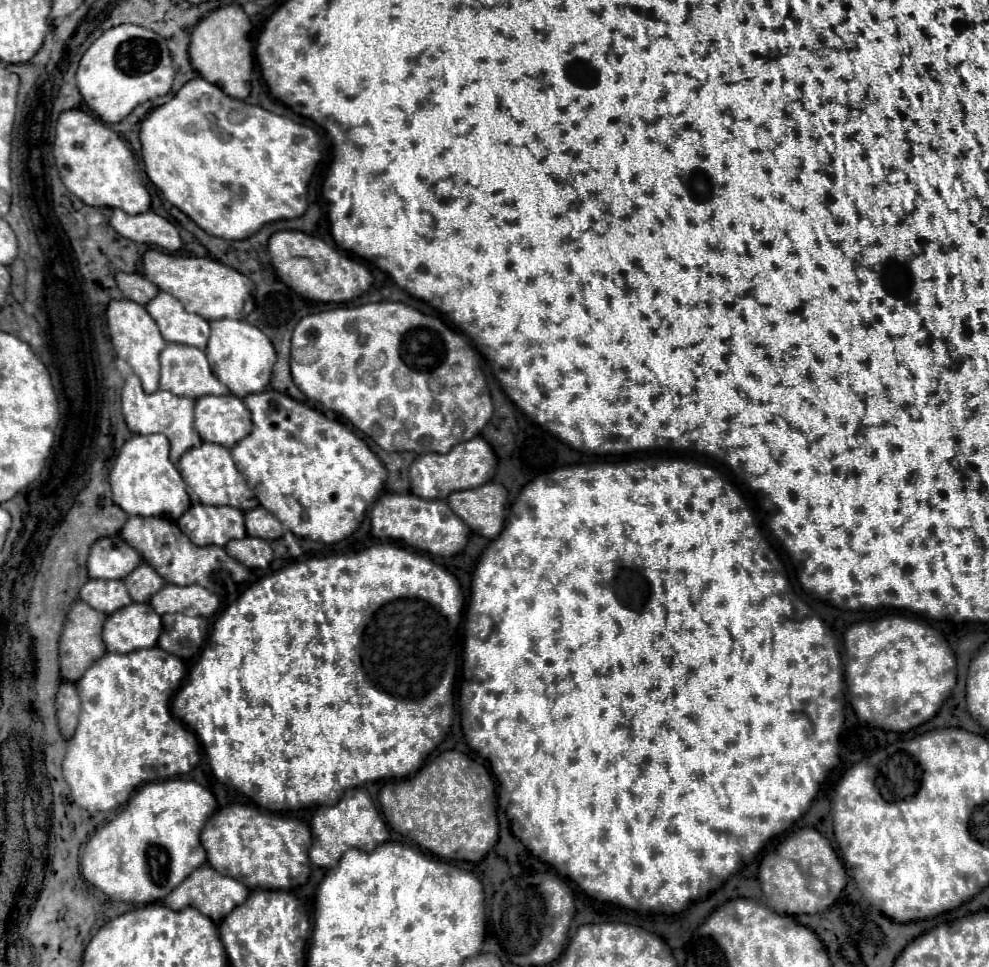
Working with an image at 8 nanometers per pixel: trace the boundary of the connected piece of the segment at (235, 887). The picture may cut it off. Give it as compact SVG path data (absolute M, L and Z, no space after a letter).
M203 864L199 866L189 878L183 880L183 884L179 884L165 900L163 904L171 910L181 910L185 906L193 906L197 908L199 912L203 912L205 916L209 916L215 924L219 924L223 920L223 916L227 916L233 908L237 908L239 904L243 904L249 896L249 888L235 880L235 878L229 878L229 876L221 876L219 872L215 872L209 864Z

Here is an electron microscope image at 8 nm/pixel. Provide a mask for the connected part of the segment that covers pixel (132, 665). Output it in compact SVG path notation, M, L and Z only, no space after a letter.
M159 646L135 650L131 654L103 654L75 684L81 698L81 714L75 736L67 742L67 756L63 760L63 776L71 788L73 800L89 812L109 812L125 804L137 786L153 780L167 780L175 774L191 772L199 762L197 736L173 718L169 702L179 690L185 676L181 658L163 652Z

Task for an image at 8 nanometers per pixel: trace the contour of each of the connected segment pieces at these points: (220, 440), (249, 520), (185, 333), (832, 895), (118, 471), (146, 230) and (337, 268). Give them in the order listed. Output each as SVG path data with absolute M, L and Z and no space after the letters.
M235 394L203 396L195 404L195 430L203 442L233 448L251 428L251 412Z
M263 506L245 512L245 528L249 536L259 536L263 540L277 540L285 534L283 524Z
M159 292L147 304L147 312L157 322L161 336L167 342L205 350L209 340L209 322L197 314L185 312L183 304L175 296L167 292Z
M799 828L781 840L759 866L759 882L765 902L777 914L819 914L827 910L843 892L847 874L827 838L815 828Z
M163 434L131 436L117 456L109 474L109 484L113 490L113 502L127 516L161 516L177 520L191 506L187 486L179 470L169 460L169 440Z
M115 208L111 216L111 226L115 228L115 232L119 232L119 236L133 240L135 244L151 244L167 252L177 252L181 248L177 228L151 210L145 214L129 216L123 210Z
M297 230L275 232L269 238L267 248L278 279L285 282L289 288L293 288L305 300L347 302L359 298L372 286L373 276L363 262L353 260L333 245L311 234L297 232Z

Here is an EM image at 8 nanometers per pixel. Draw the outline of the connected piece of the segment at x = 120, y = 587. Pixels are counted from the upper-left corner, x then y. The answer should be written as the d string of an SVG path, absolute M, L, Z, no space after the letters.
M89 580L79 590L79 598L105 614L113 614L115 610L131 604L131 596L123 580Z

